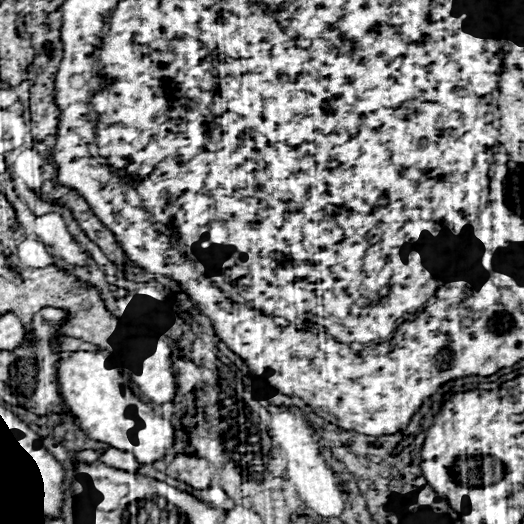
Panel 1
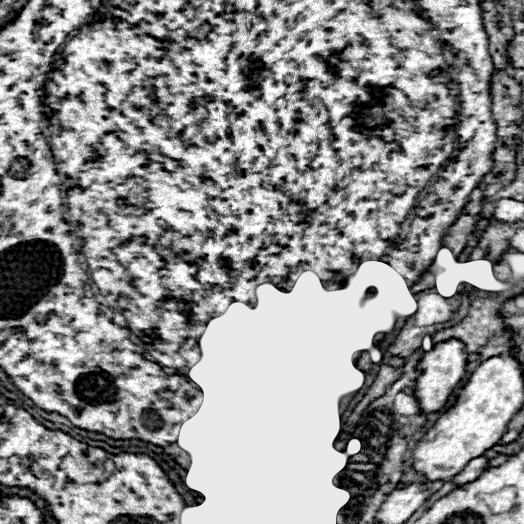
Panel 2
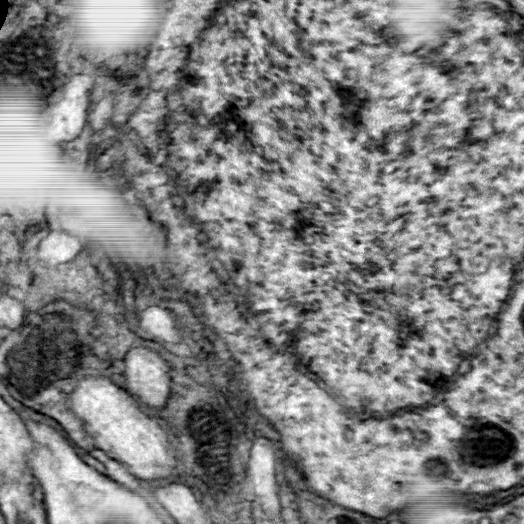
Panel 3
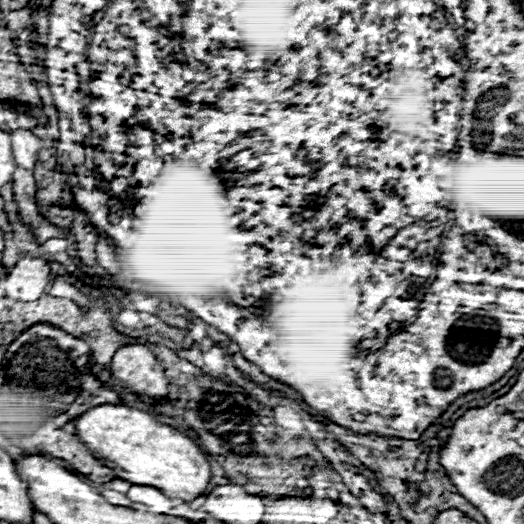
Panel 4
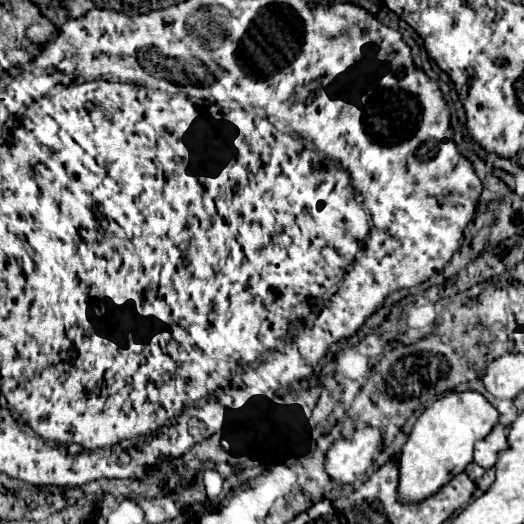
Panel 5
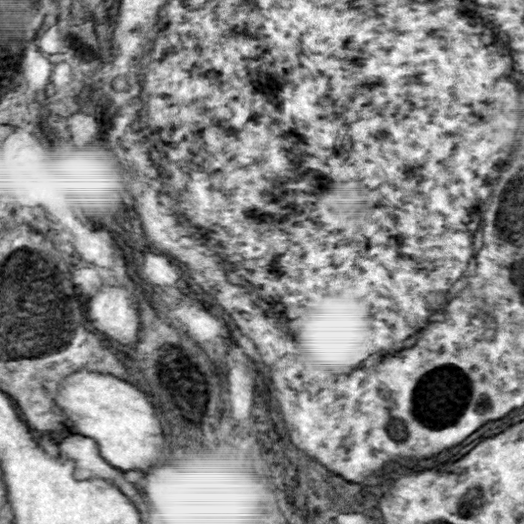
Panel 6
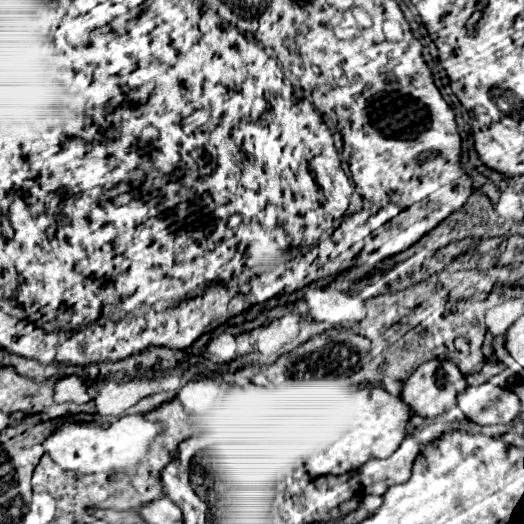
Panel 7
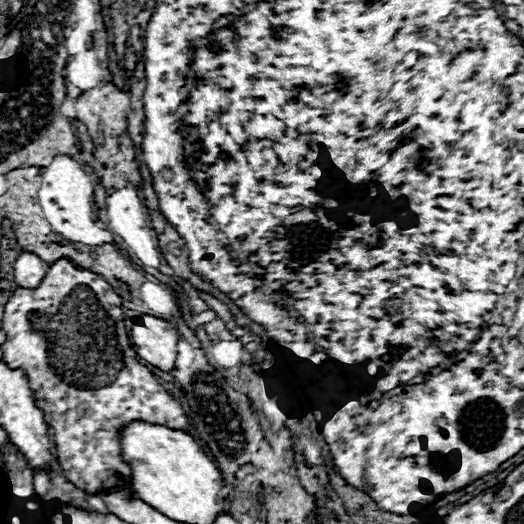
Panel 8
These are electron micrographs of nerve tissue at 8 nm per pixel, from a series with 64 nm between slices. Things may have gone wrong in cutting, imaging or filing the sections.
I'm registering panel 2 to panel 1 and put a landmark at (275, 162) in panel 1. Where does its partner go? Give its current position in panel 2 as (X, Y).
(287, 204)

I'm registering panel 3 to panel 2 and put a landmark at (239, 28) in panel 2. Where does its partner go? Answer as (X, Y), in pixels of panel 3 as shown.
(370, 54)

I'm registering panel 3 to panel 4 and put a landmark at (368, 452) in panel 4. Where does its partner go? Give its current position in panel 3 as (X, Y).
(322, 515)

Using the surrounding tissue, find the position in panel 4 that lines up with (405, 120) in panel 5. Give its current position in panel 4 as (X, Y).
(469, 353)

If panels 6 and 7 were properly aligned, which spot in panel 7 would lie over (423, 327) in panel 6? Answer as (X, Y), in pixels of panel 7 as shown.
(324, 120)

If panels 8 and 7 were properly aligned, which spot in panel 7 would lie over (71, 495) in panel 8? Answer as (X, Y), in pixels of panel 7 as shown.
(367, 519)

